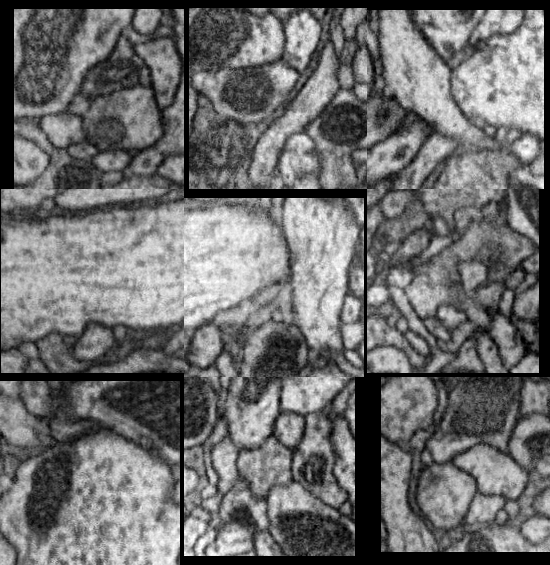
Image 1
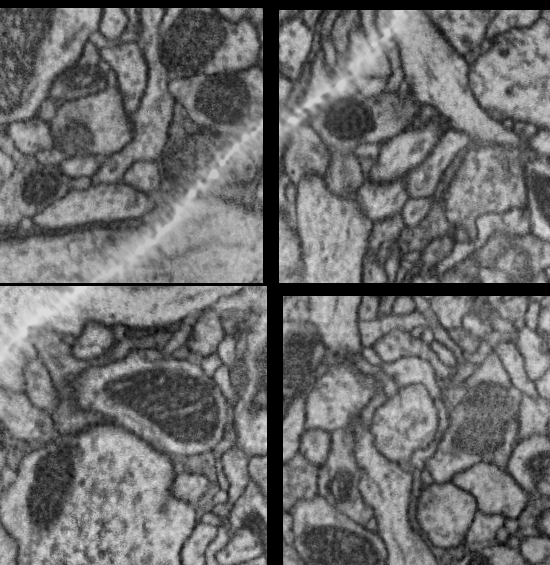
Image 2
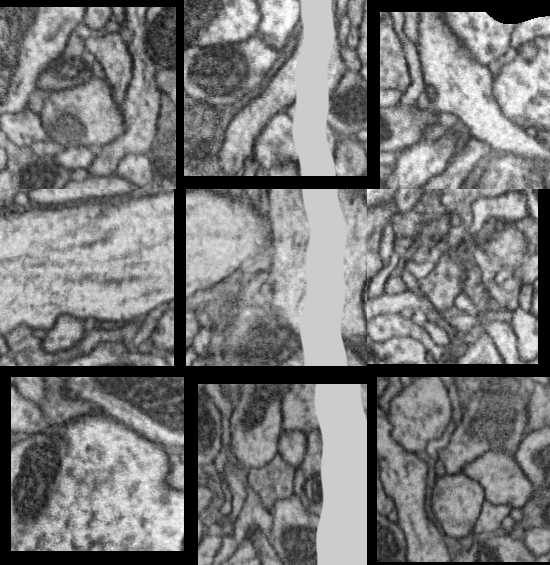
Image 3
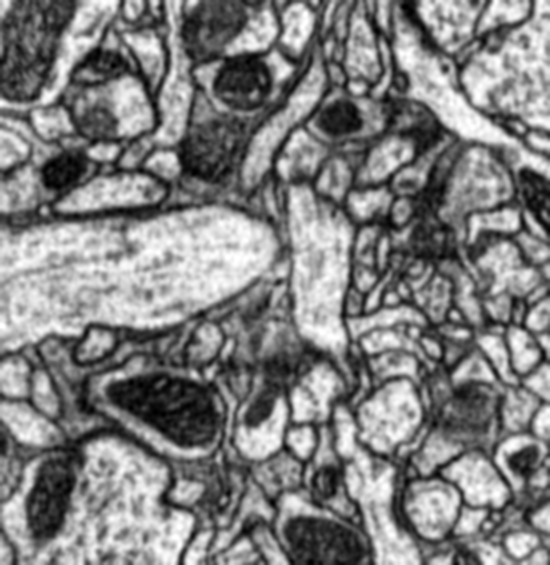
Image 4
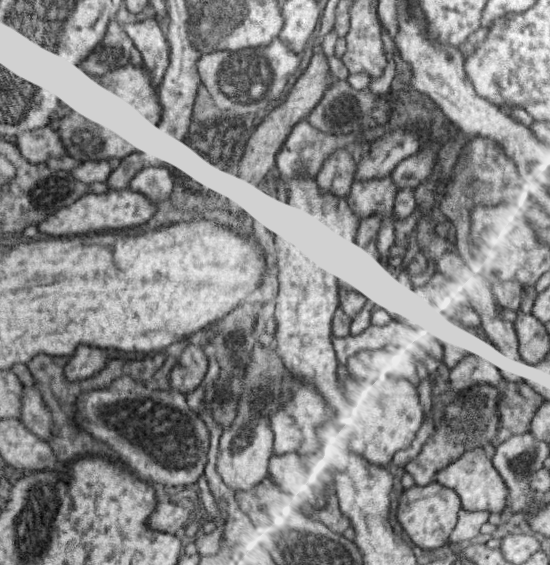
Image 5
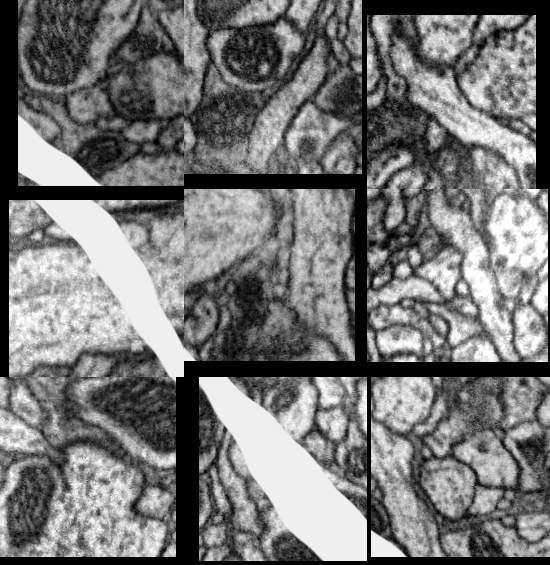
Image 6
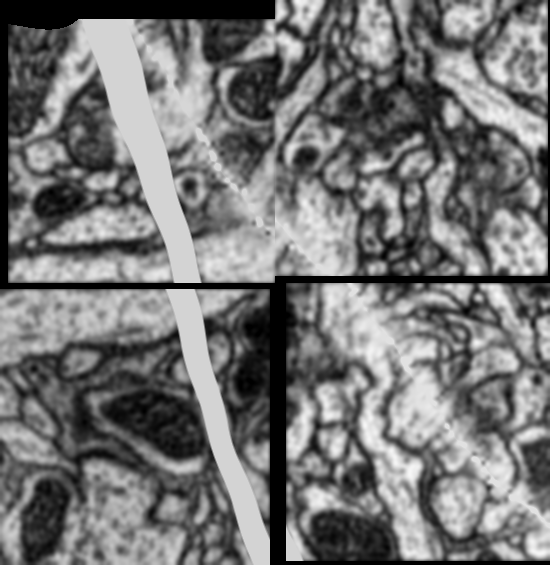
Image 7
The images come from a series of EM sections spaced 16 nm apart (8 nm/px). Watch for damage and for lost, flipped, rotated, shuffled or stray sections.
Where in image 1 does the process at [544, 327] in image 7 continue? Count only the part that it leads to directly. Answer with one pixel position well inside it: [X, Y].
[507, 336]

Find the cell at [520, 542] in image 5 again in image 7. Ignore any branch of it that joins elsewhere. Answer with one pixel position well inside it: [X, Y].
[542, 543]

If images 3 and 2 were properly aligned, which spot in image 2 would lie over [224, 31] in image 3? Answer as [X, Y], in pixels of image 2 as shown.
[228, 58]

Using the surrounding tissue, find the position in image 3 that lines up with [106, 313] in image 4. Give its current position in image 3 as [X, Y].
[77, 302]

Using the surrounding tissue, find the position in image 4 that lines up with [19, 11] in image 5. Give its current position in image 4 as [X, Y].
[16, 18]

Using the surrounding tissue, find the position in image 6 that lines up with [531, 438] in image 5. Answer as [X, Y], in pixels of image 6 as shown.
[540, 424]

